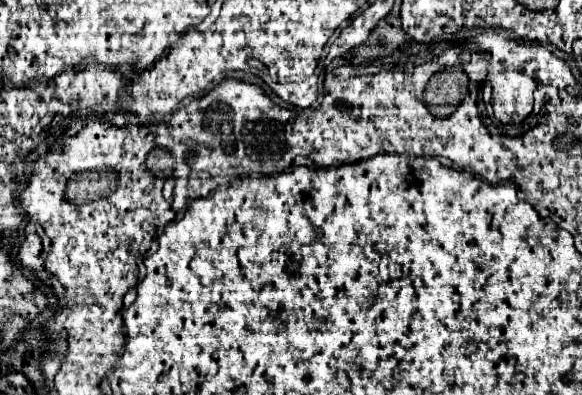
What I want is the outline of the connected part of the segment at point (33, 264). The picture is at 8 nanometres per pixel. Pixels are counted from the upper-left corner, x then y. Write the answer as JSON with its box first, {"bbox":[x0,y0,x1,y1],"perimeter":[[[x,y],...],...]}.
{"bbox":[18,218,44,274],"perimeter":[[[30,218],[25,228],[25,240],[18,253],[21,267],[34,274],[44,274],[43,260],[39,258],[42,252],[42,242],[37,233],[37,224],[30,224]]]}

